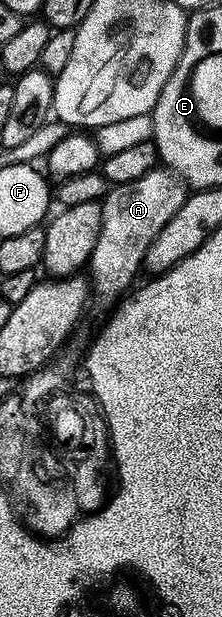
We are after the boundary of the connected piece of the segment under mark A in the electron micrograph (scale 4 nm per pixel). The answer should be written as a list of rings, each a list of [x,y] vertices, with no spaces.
[[[169,169],[149,171],[136,181],[116,183],[107,190],[106,198],[101,200],[100,238],[96,240],[96,249],[92,249],[88,264],[88,282],[95,300],[117,304],[131,290],[134,274],[143,270],[148,245],[152,245],[160,229],[180,213],[187,194],[188,185]]]

